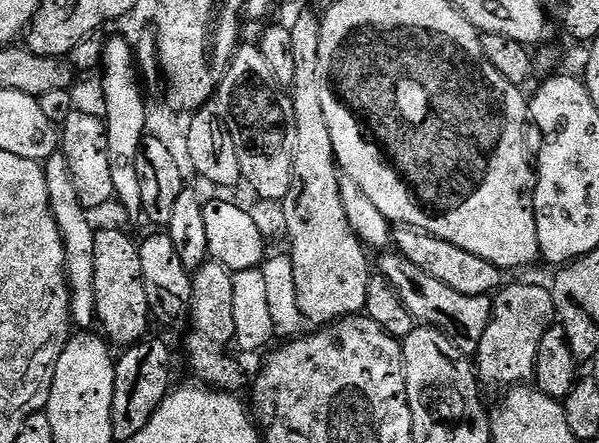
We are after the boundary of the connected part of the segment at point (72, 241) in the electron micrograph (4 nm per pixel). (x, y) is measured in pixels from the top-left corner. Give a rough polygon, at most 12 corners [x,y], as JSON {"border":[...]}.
{"border":[[49,156],[43,172],[63,238],[71,321],[96,322],[93,241],[69,161]]}

